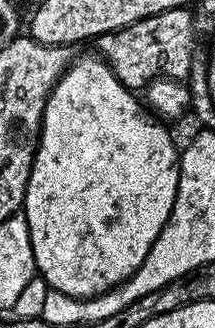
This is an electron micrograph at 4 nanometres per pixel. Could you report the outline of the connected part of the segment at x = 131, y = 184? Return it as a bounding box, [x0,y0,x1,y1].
[24,57,180,298]

